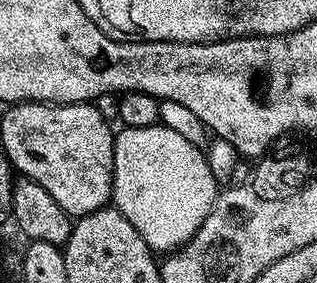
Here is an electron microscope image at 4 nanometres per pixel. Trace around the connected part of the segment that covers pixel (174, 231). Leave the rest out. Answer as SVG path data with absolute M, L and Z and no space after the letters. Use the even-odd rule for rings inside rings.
M163 125L121 126L119 130L114 135L111 202L122 213L122 217L126 217L126 221L138 229L142 241L146 241L153 252L171 253L189 243L216 204L218 184L208 164L208 156L201 148L186 141L186 137L181 137L174 133L174 129Z

